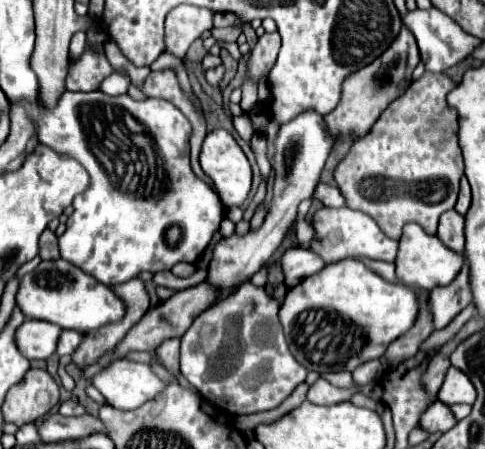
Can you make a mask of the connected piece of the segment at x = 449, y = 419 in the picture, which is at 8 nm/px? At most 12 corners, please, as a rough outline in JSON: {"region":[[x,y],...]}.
{"region":[[436,401],[418,425],[428,433],[444,433],[456,419],[448,405]]}

